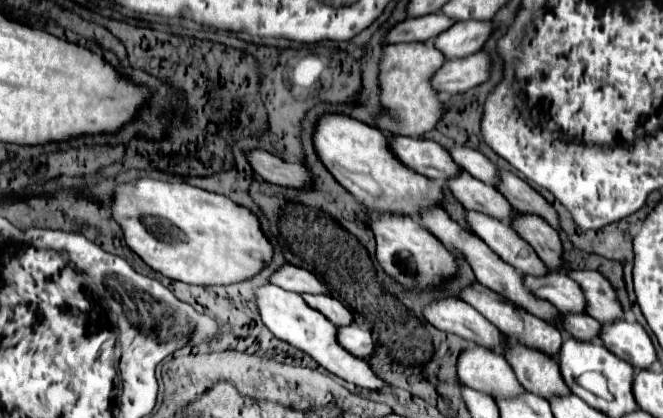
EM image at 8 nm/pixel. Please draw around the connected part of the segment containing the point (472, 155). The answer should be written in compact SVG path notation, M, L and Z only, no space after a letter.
M454 145L452 149L448 149L450 157L454 159L454 163L458 163L464 171L472 173L472 177L484 181L486 185L496 185L496 167L476 149L470 147L462 147L462 145Z

